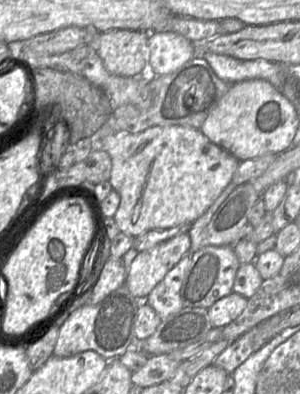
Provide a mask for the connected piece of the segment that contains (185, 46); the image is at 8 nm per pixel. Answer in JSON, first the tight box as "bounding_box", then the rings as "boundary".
{"bounding_box":[148,31,197,76],"boundary":[[[160,31],[148,34],[149,65],[157,76],[171,74],[197,55],[197,46],[180,34]]]}

